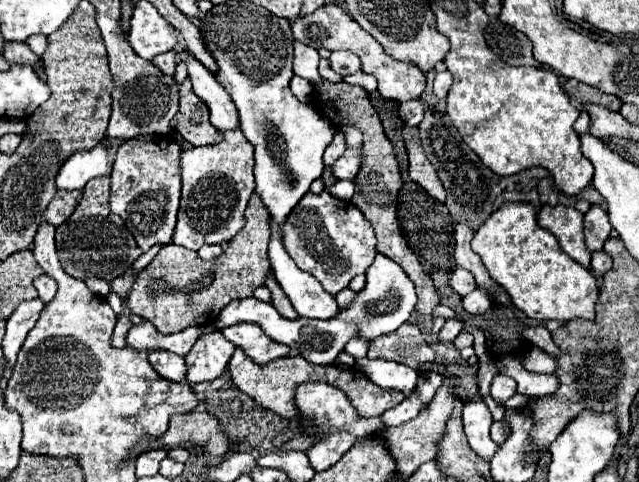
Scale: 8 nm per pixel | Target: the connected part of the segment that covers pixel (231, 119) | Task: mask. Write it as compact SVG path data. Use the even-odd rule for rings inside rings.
M181 51L181 53L177 53L177 57L179 57L179 61L185 61L185 65L187 65L187 73L189 73L187 77L193 83L195 95L209 107L211 125L221 133L239 129L237 109L235 109L231 97L227 95L227 91L221 87L221 83L217 83L217 79L207 71L207 67L199 65L199 61L195 57L191 57L189 51Z

